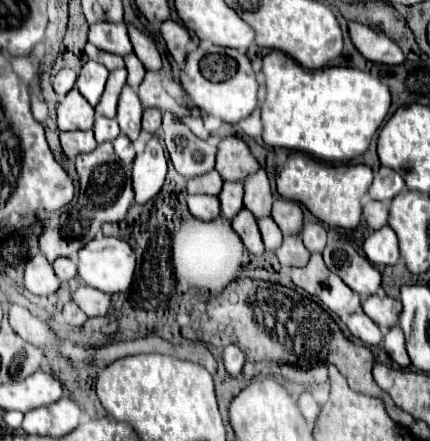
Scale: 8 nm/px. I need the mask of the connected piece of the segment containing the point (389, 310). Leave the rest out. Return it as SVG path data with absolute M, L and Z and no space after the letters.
M368 295L362 301L362 311L382 329L390 329L398 323L398 313L402 311L402 305L398 299L388 295Z

